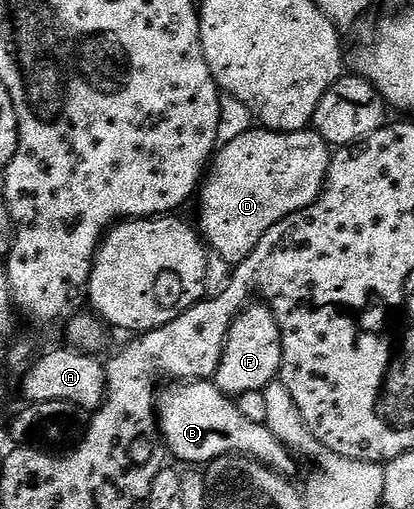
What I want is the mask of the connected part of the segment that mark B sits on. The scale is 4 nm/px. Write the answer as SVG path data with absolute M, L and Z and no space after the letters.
M174 381L170 387L161 392L156 400L158 413L158 430L162 433L162 441L166 444L167 452L174 455L186 465L209 465L214 459L225 455L245 455L266 467L271 467L279 475L293 476L296 456L289 451L280 440L268 430L265 423L248 421L240 413L237 402L231 396L225 395L213 381Z

